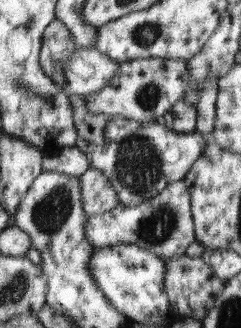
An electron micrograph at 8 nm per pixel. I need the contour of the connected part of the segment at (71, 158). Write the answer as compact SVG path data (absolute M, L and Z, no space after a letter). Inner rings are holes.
M66 146L55 153L44 153L42 167L44 172L60 172L79 179L90 165L88 156L83 151L76 146Z

